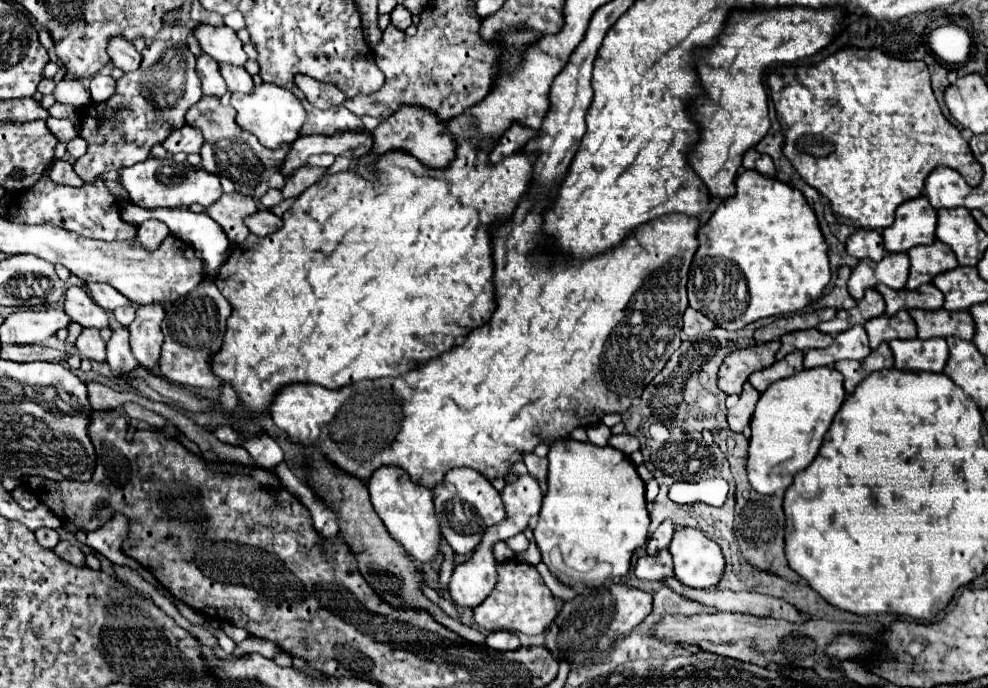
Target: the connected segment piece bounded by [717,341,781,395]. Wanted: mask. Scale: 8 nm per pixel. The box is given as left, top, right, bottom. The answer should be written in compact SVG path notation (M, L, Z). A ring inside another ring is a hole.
M769 341L769 343L761 343L755 347L747 347L747 349L737 349L729 353L719 367L717 385L727 395L739 395L743 383L753 371L773 365L775 353L779 351L779 347L781 347L779 341Z

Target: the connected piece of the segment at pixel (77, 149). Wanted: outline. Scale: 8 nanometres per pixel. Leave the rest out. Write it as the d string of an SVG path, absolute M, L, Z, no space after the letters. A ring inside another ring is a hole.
M75 137L71 143L67 143L67 151L69 151L75 159L79 159L79 157L87 151L87 143L85 143L81 137Z

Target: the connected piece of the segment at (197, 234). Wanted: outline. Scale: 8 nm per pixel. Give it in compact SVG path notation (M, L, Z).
M123 203L121 219L135 227L139 227L147 219L159 219L159 221L167 223L167 227L171 229L171 235L175 235L177 239L183 239L193 249L201 251L203 263L205 263L205 275L209 275L209 277L215 277L219 267L227 261L227 255L229 255L227 251L231 249L231 243L227 243L227 235L223 235L223 229L215 221L211 221L207 213L193 213L191 209L163 209L163 207L161 209L143 209L133 203Z

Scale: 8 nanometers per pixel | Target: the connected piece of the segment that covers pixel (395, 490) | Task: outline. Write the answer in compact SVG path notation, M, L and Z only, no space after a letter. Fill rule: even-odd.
M379 467L371 479L369 479L369 495L371 503L375 507L375 513L381 517L385 523L389 535L399 541L405 551L419 563L423 561L433 561L435 555L439 553L439 541L441 541L441 529L439 521L435 517L435 507L433 507L433 493L429 487L423 487L415 483L407 471L401 467Z

